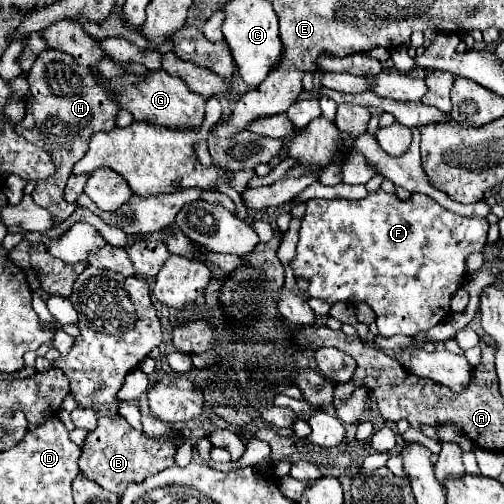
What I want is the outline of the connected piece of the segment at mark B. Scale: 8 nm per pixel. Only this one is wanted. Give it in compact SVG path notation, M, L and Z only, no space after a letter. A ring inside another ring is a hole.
M120 415L102 417L98 421L96 431L90 431L82 445L82 457L78 461L80 471L88 475L92 481L100 483L104 489L122 495L130 483L142 483L148 475L160 473L176 463L176 443L152 441L144 437L144 433L136 431L128 425L128 421Z

